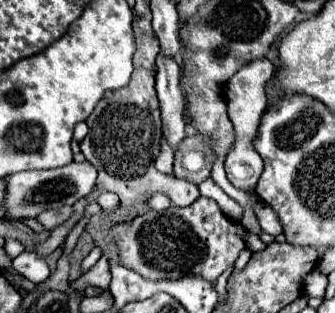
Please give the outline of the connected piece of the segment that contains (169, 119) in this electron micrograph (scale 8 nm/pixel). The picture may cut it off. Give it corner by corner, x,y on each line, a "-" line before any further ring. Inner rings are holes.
158,55
156,59
156,91
162,109
162,129
172,149
186,137
184,123
184,95
180,89
180,67
170,55

